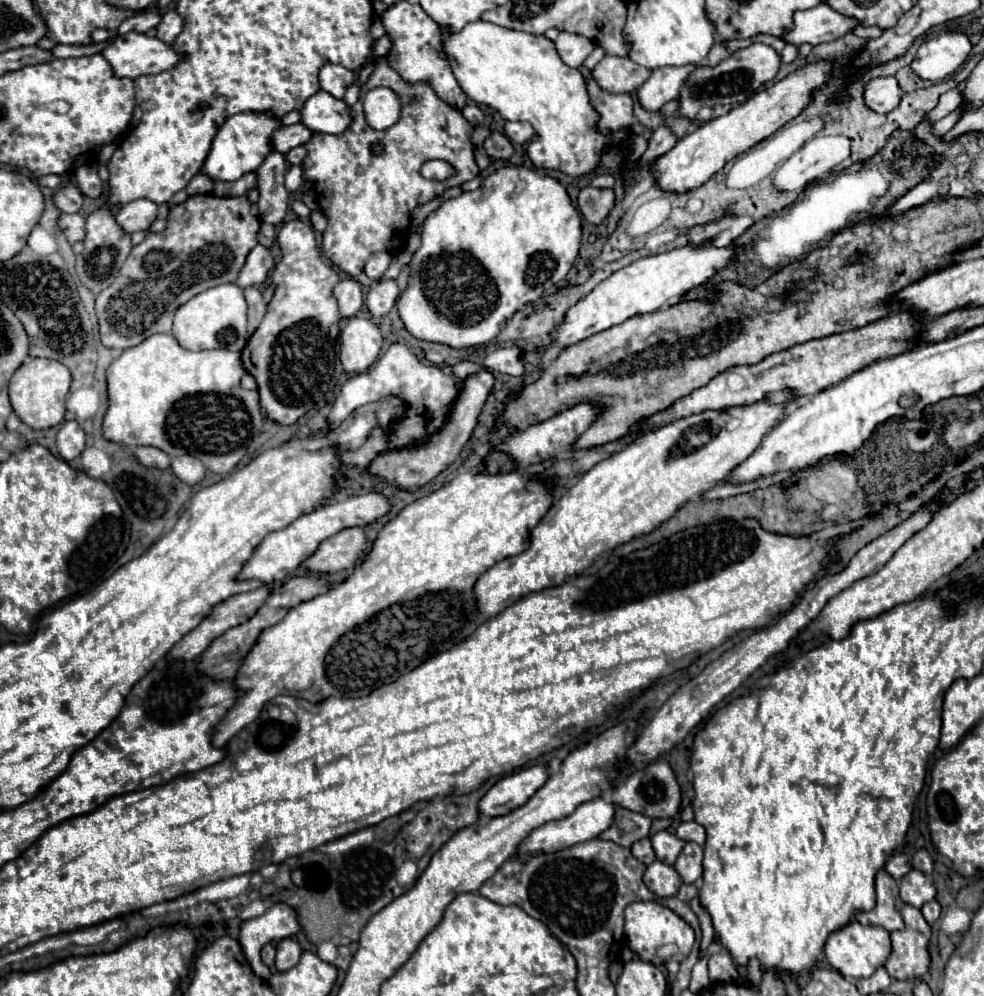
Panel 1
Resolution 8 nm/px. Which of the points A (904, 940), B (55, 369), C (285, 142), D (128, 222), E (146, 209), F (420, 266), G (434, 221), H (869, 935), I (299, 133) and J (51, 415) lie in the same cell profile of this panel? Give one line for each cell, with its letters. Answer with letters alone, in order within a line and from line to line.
A
B J
C I
D E
F G
H

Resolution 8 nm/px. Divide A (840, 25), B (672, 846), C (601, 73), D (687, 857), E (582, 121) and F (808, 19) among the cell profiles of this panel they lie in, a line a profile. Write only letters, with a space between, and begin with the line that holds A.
A F
B
C
D
E

